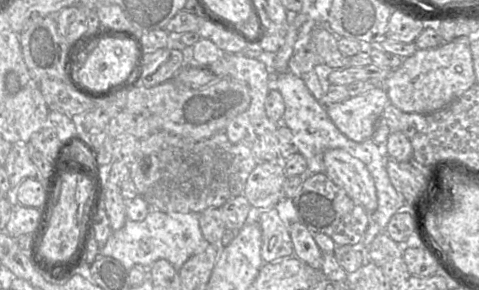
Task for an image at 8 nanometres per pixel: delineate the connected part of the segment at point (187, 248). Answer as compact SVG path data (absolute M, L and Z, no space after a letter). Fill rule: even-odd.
M152 208L144 220L127 220L121 229L112 231L99 255L117 259L127 270L135 265L149 267L159 259L169 261L179 270L191 256L205 250L208 245L200 229L199 213L169 213Z

